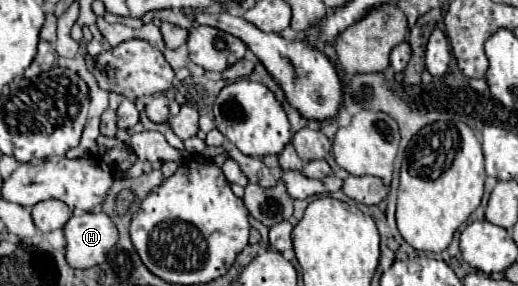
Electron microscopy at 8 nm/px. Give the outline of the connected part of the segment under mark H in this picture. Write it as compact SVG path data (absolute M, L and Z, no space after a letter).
M83 213L81 217L71 217L63 231L67 239L67 263L73 269L101 265L119 239L115 223L105 213Z

